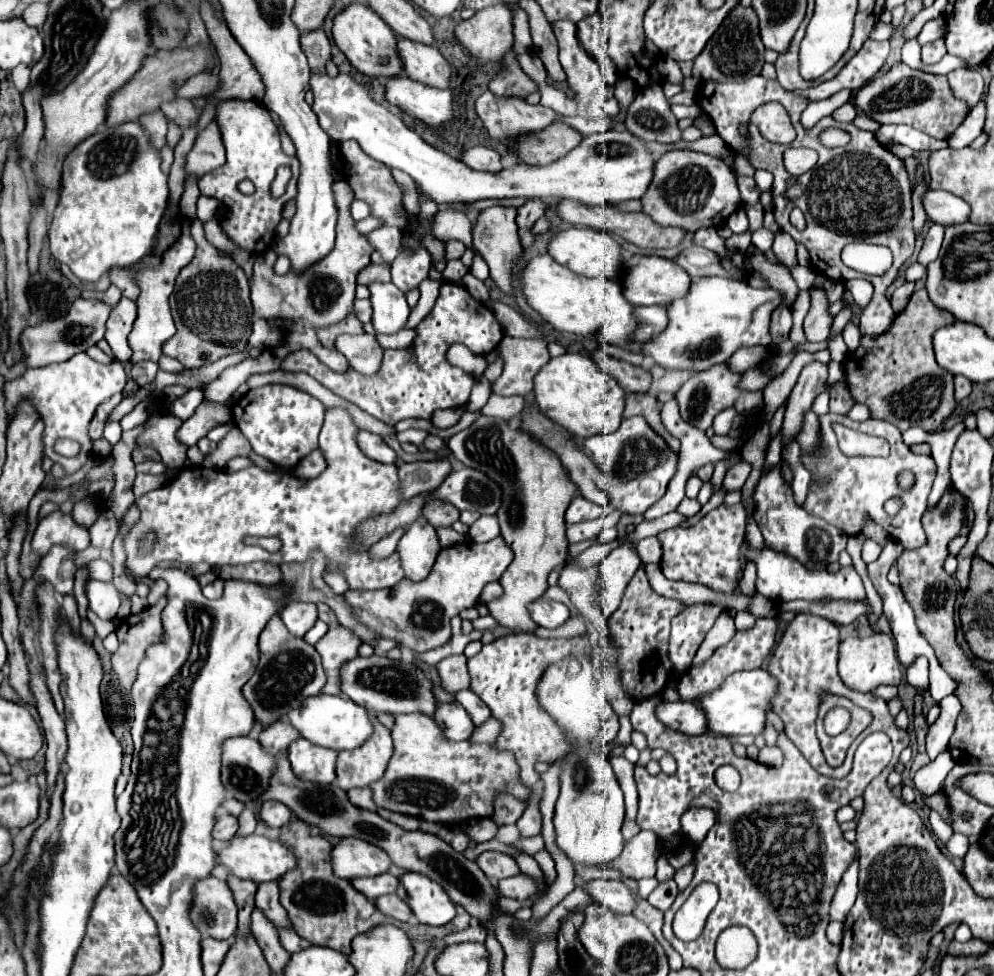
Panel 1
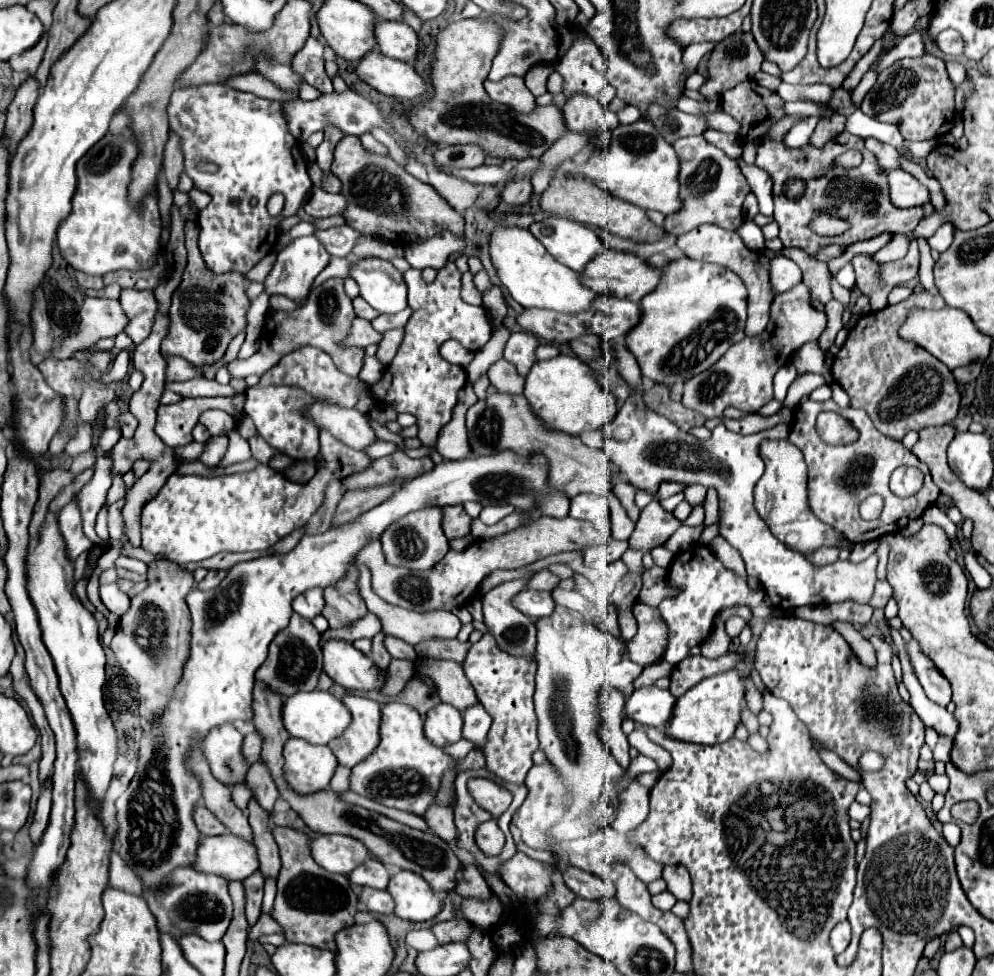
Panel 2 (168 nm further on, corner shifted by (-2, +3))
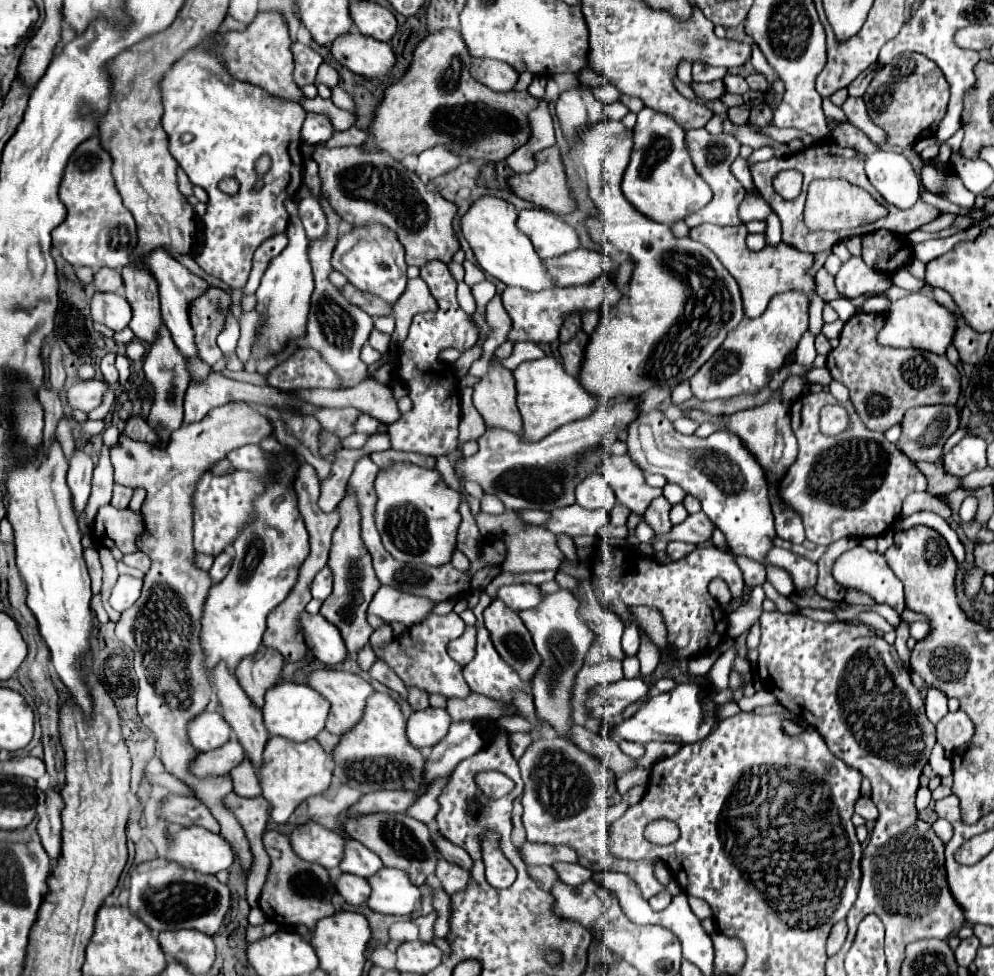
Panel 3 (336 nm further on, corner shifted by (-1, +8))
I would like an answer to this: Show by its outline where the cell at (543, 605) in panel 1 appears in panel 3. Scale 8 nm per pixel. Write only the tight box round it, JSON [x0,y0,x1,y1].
[497,584,543,612]

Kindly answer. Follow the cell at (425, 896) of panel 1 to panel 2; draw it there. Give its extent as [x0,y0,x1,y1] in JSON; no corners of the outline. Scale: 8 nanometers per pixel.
[386,871,444,921]

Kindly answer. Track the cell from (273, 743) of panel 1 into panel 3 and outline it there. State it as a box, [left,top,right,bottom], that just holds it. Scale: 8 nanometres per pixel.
[189,738,245,778]

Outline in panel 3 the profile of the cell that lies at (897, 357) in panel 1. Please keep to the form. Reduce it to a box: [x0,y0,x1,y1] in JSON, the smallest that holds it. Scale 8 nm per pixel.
[827,312,959,432]

